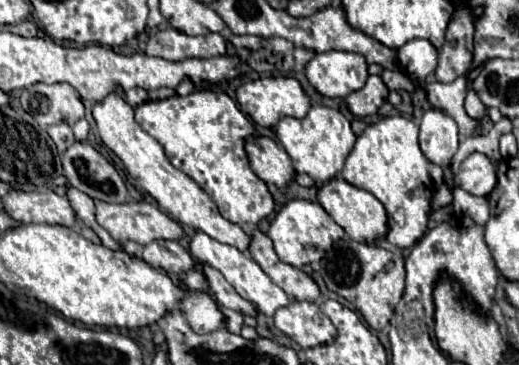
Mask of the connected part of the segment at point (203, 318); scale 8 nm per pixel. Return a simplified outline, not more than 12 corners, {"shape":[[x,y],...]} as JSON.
{"shape":[[187,290],[181,312],[197,334],[225,326],[203,292]]}

